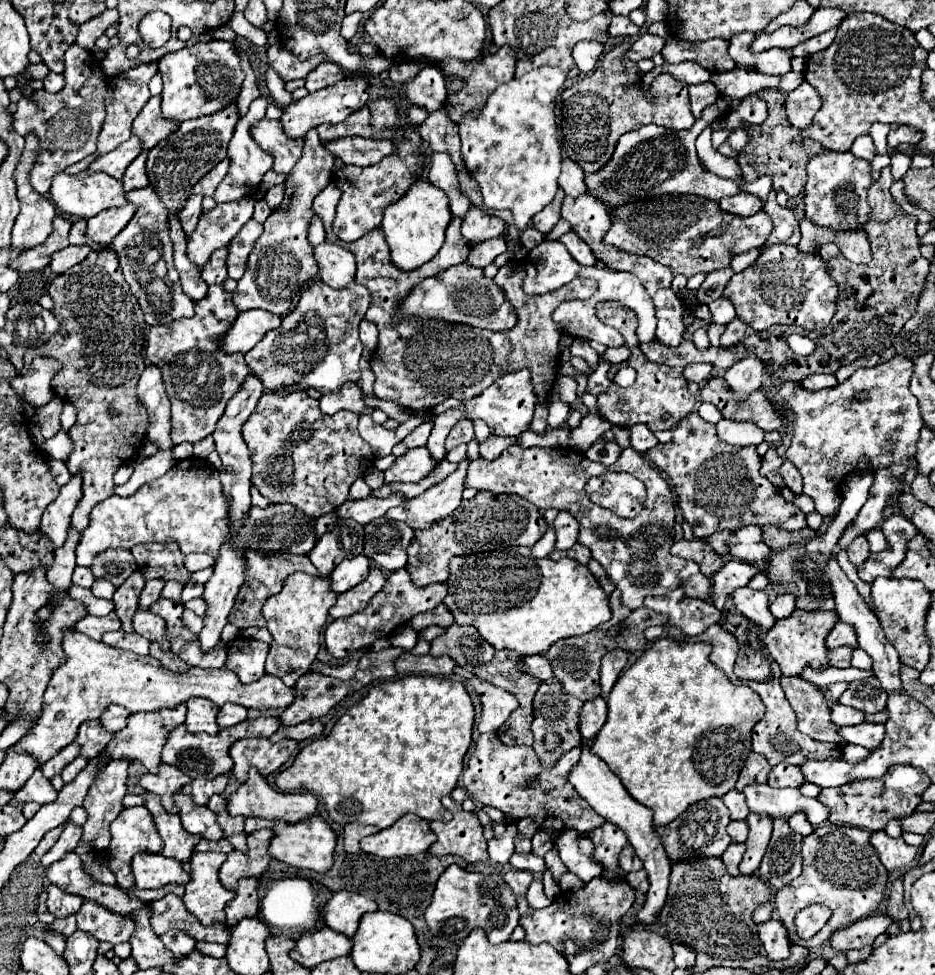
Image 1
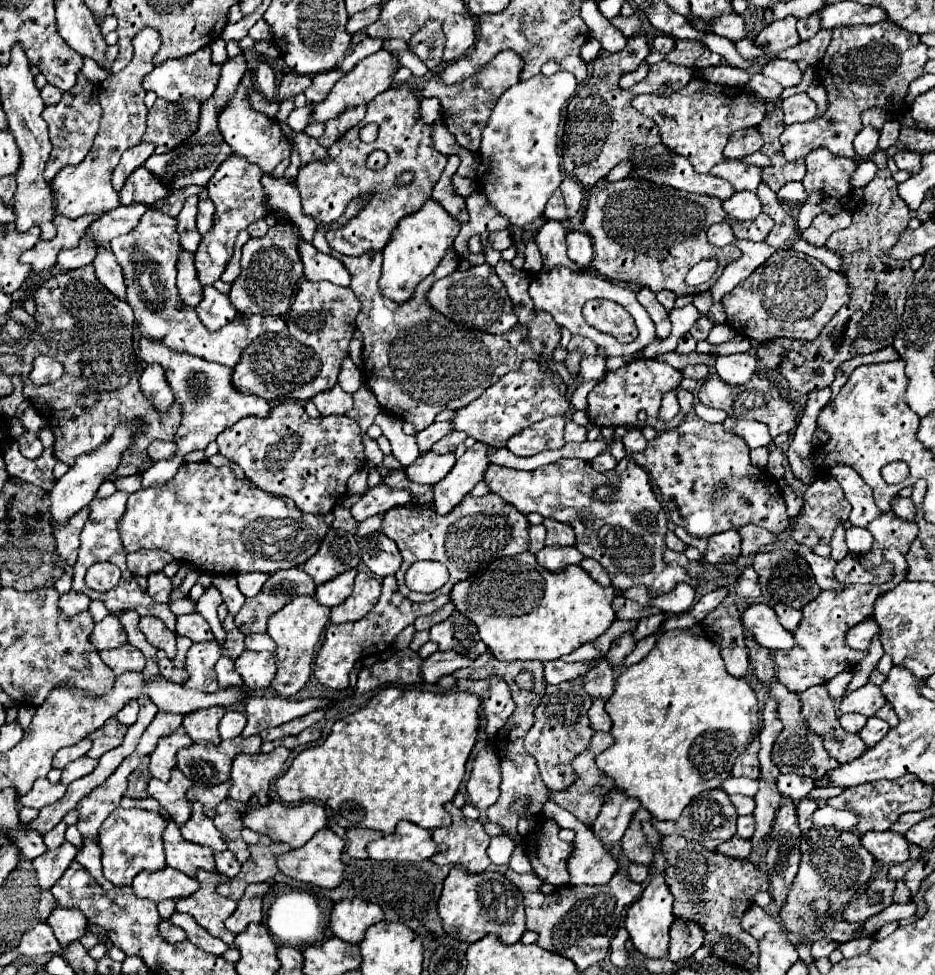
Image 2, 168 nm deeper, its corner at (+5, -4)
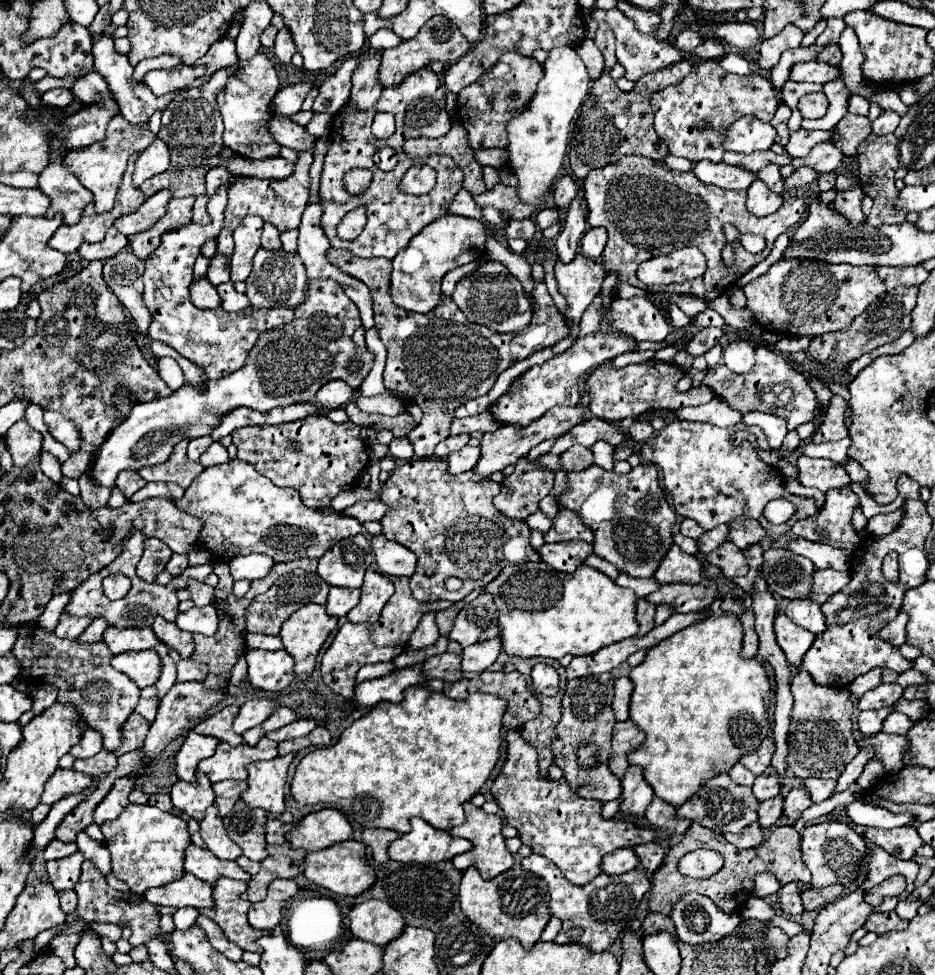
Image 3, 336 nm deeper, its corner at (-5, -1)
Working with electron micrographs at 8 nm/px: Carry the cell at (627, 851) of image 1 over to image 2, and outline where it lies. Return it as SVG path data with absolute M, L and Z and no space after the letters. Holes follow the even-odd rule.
M640 808L634 814L634 818L632 818L632 822L630 822L630 826L628 826L628 830L626 830L624 838L622 838L624 856L630 862L638 862L638 864L650 864L652 856L654 856L652 844L648 842L648 838L642 832L642 822L644 820L652 820L652 814L648 810Z

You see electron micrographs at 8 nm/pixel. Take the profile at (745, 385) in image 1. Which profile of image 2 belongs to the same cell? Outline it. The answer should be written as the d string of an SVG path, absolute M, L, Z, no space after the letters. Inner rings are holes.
M728 354L728 356L718 356L716 358L716 374L726 382L726 384L746 384L750 376L756 372L756 358L752 354Z

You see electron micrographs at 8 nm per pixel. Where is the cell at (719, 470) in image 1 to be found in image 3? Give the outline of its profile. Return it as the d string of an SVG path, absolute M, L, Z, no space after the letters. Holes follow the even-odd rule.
M674 419L642 445L640 457L662 471L664 487L672 497L674 511L686 519L694 519L702 529L708 531L720 523L732 523L738 517L752 517L768 533L788 533L800 517L808 517L818 511L816 501L812 497L788 493L782 485L784 477L780 469L766 465L750 443L740 447L730 443L732 433L744 427L744 423L738 423L722 429L710 423ZM774 499L786 499L796 505L796 513L782 525L772 525L764 517L764 507Z

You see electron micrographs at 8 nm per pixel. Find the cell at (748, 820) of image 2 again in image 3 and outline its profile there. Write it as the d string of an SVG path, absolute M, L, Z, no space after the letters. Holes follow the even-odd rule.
M778 795L774 799L768 799L768 801L760 803L760 807L758 807L758 823L760 823L762 829L772 827L780 819L780 815L782 815L782 801L784 801L784 797Z

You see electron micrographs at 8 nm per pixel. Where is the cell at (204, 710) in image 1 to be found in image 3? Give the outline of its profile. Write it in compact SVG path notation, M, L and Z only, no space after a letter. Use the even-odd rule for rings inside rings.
M226 705L218 713L206 717L204 721L200 721L194 731L200 733L200 735L218 737L218 741L226 741L230 745L240 745L242 737L232 731L232 721L234 721L236 715L238 715L238 707L236 705Z

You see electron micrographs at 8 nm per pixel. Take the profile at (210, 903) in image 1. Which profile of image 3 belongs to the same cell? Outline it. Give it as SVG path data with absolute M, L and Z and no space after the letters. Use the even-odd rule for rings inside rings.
M220 877L216 885L212 887L214 907L212 909L200 909L200 915L206 915L208 919L216 921L226 937L240 945L244 951L258 951L262 949L256 945L256 939L264 935L264 931L256 931L248 925L246 913L248 913L248 899L242 899L242 893L246 891L246 881L236 881L228 877Z

